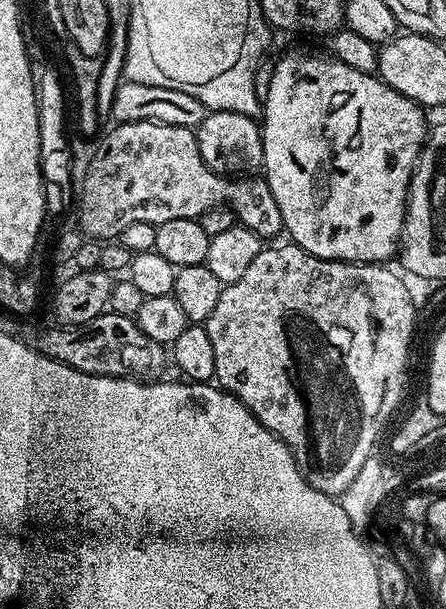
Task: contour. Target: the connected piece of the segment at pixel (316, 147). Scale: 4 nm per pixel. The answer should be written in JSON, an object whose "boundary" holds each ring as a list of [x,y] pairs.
{"boundary":[[[318,54],[315,58],[284,58],[276,62],[274,76],[270,79],[270,92],[262,103],[264,116],[262,133],[264,135],[264,164],[263,177],[268,183],[270,192],[274,192],[274,200],[278,204],[278,212],[282,212],[284,230],[291,241],[303,250],[308,250],[319,258],[334,258],[349,262],[372,262],[384,264],[388,257],[395,255],[398,250],[398,236],[403,232],[404,213],[408,207],[406,187],[410,184],[420,149],[428,137],[430,122],[420,119],[425,114],[425,107],[414,100],[399,94],[394,88],[388,87],[375,73],[366,71],[356,72],[352,67],[341,65],[335,56],[323,58]]]}

